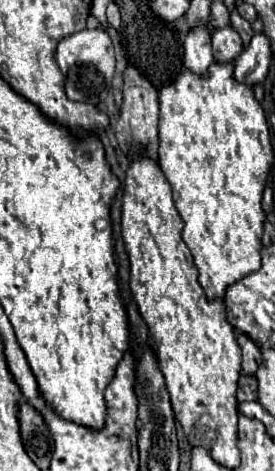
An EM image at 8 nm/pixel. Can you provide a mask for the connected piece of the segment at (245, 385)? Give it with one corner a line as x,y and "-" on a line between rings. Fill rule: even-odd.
242,374
238,380
238,402
246,400
256,400
256,378

